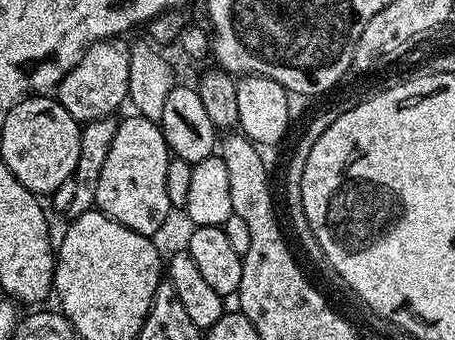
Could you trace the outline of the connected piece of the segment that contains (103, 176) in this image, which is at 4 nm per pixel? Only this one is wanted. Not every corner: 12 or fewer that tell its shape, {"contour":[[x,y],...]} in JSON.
{"contour":[[141,114],[118,120],[94,202],[154,238],[172,215],[172,153]]}

